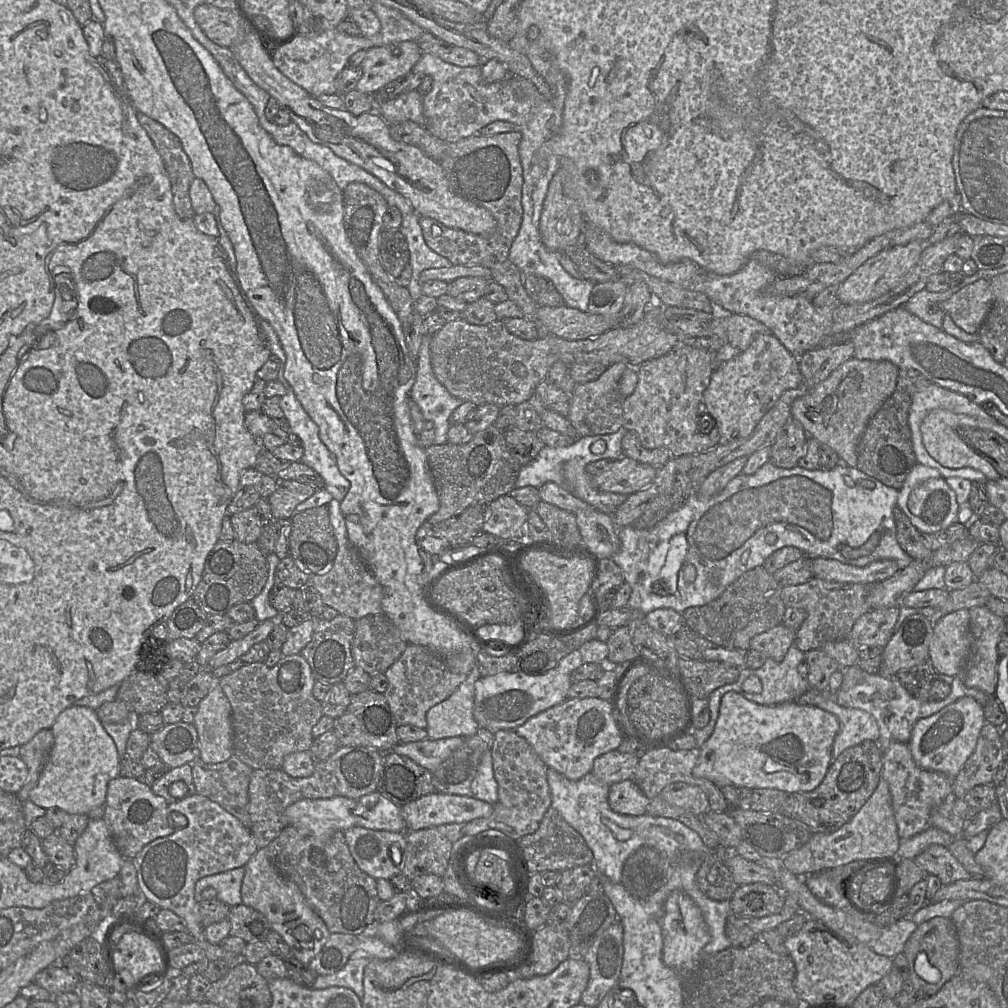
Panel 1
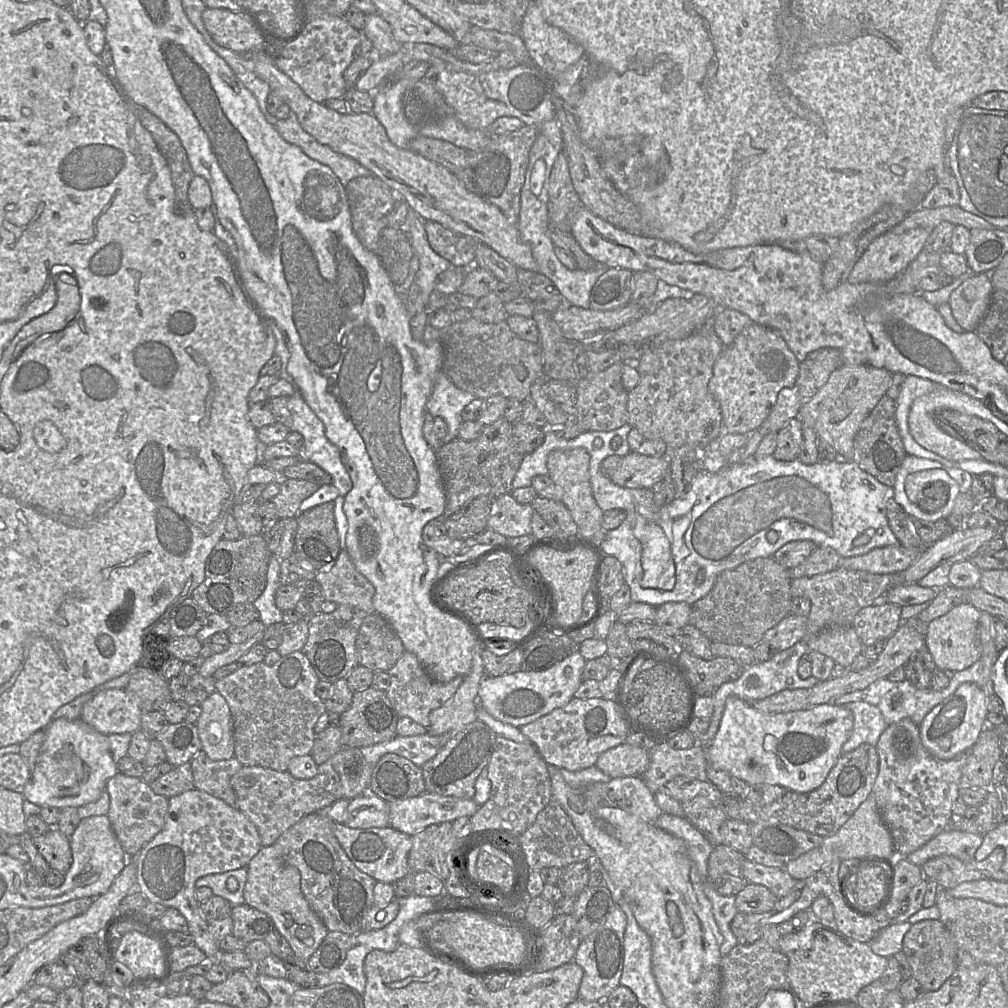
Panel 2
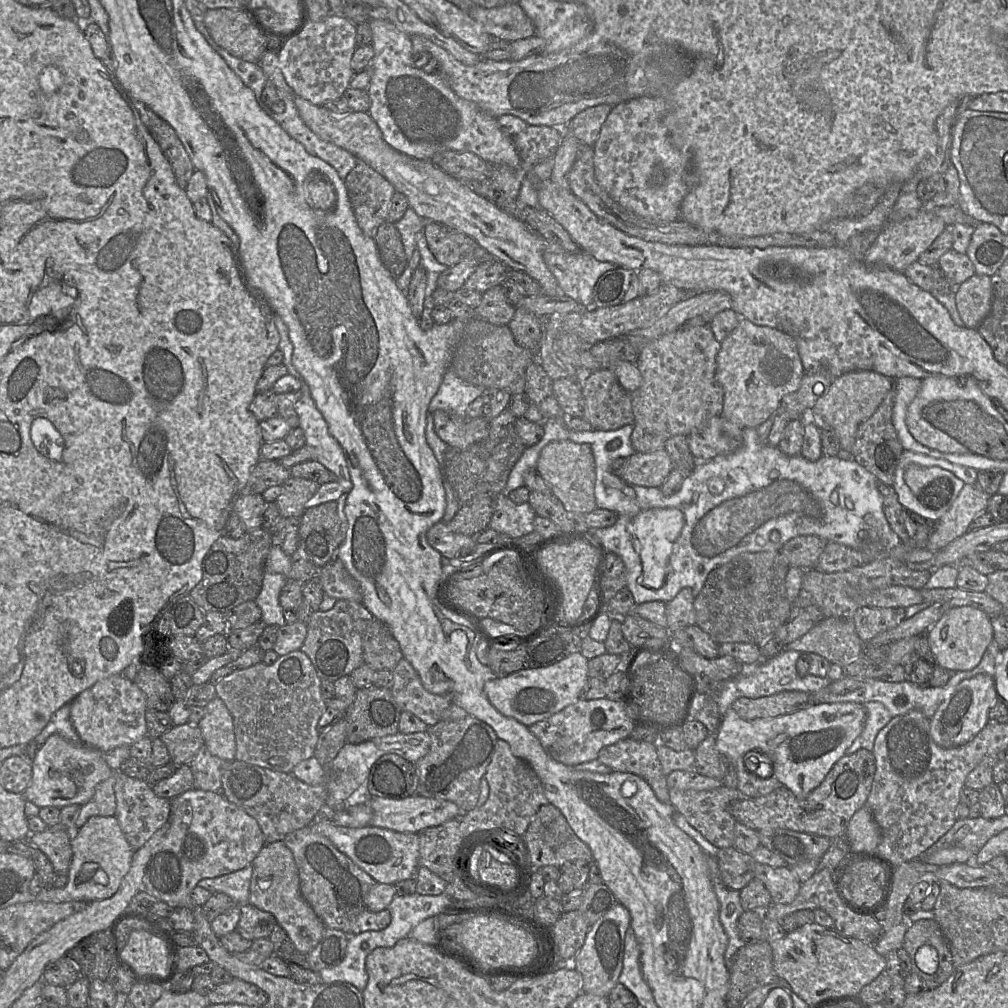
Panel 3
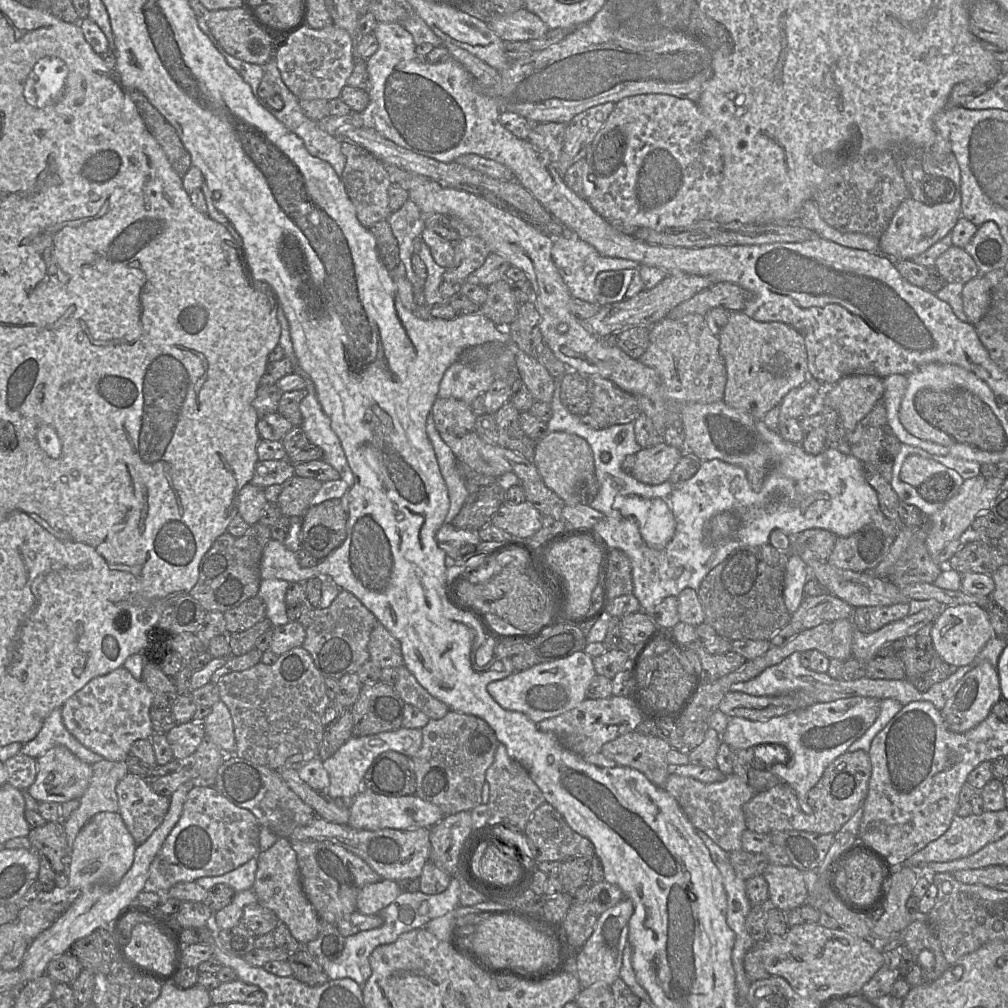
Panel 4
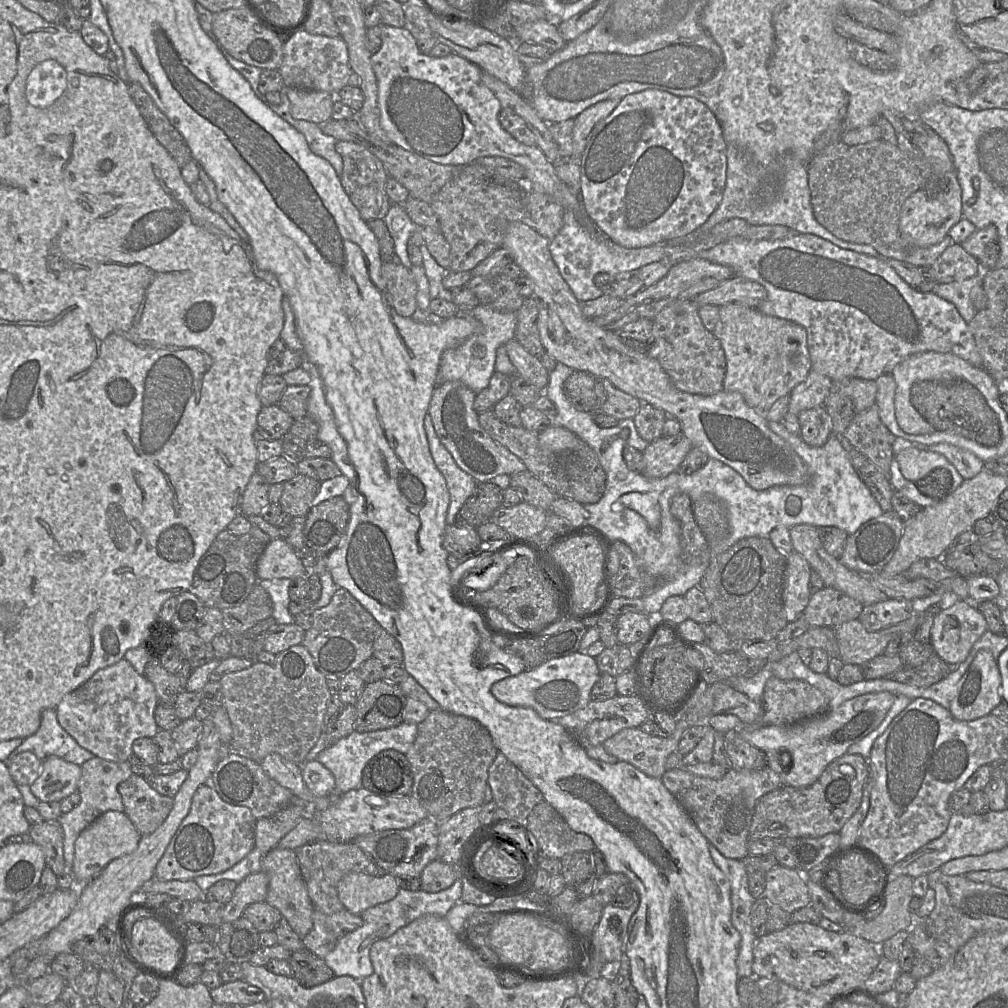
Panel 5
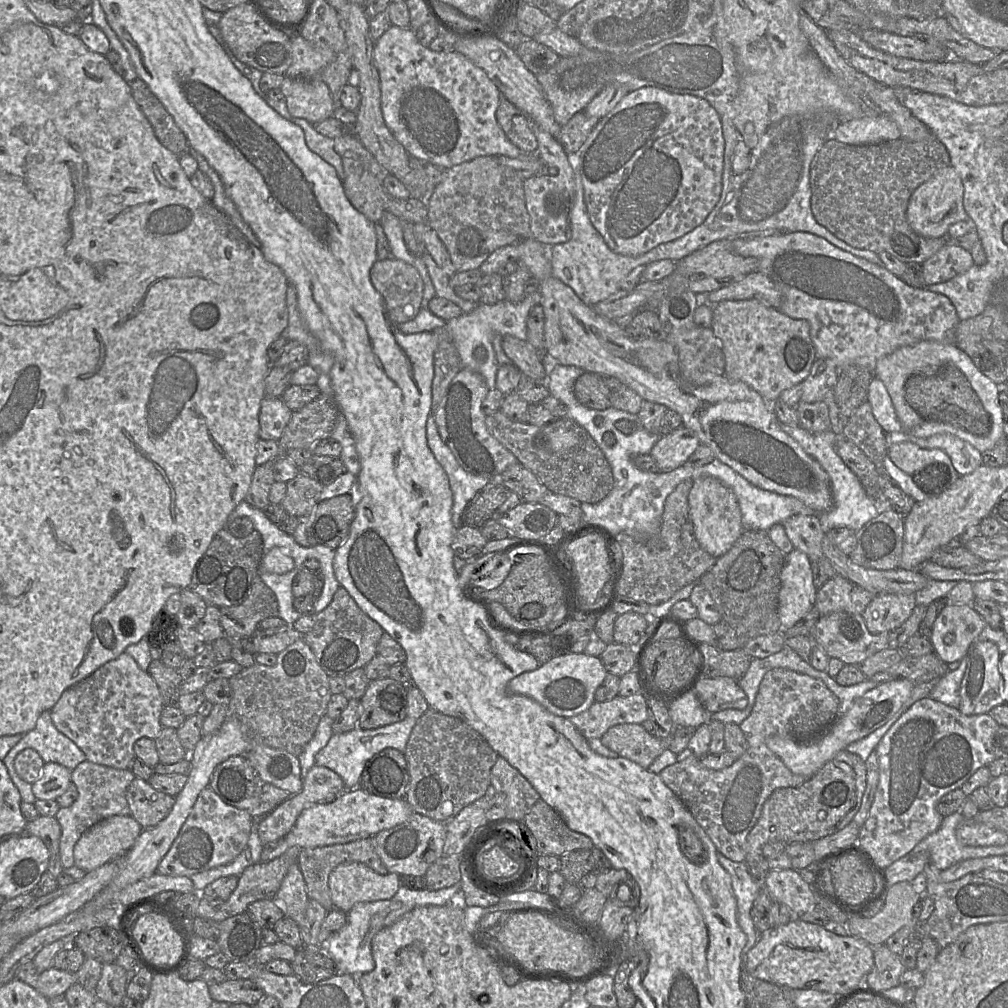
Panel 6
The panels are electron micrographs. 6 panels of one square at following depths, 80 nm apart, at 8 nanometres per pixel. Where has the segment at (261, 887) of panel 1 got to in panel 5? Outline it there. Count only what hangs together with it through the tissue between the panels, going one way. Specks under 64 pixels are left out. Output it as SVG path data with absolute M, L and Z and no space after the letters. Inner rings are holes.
M275 847L264 854L261 868L269 876L268 892L265 902L280 911L291 928L301 937L313 928L314 906L309 898L297 855L294 850Z

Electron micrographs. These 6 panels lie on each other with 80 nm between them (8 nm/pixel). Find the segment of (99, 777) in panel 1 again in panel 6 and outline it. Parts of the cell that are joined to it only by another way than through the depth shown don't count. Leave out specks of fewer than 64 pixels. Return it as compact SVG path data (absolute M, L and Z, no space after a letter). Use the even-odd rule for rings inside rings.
M45 763L41 776L31 784L32 792L36 799L56 800L71 782L71 770L58 763Z

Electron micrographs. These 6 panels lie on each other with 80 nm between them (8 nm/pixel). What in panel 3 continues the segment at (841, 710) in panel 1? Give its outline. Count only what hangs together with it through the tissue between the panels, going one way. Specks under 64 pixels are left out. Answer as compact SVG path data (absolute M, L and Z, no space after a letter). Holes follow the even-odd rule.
M881 702L863 704L866 712L866 721L862 733L846 749L845 755L851 755L859 749L873 750L875 739L879 731L893 718L888 709Z

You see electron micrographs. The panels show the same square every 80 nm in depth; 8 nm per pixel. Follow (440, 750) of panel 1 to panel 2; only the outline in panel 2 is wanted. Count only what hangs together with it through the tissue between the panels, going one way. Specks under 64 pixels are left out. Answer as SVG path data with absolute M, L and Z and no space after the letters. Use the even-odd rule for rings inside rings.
M429 733L416 736L395 736L394 738L360 748L366 762L373 768L386 754L402 756L418 767L435 757L445 745L446 736L431 736Z

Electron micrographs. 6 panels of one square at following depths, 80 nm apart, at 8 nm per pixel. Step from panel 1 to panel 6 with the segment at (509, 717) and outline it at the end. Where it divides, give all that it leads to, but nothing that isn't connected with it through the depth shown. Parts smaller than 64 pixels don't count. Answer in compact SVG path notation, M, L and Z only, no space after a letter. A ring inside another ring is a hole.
M567 653L550 659L533 671L524 672L508 682L510 693L532 698L550 713L570 718L587 710L595 702L595 692L607 671L597 656Z

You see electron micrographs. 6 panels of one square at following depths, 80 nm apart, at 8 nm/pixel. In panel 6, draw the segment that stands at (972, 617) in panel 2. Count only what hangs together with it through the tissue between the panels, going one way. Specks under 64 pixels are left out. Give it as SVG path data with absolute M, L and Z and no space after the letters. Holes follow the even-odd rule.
M948 604L939 613L932 626L929 640L933 645L934 653L946 664L960 661L986 625L971 604Z

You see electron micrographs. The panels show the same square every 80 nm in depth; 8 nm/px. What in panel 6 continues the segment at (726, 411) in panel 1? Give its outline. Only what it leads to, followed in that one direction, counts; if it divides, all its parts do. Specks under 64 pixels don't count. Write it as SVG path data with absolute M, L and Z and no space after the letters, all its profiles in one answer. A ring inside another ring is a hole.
M757 299L725 300L711 306L711 329L725 356L727 378L744 382L768 403L807 378L817 358L806 320L790 318Z

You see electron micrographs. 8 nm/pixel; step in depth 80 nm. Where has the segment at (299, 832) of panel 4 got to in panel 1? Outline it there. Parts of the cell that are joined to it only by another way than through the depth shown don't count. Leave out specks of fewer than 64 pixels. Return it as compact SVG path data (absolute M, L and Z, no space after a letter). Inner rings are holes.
M354 826L344 831L344 837L356 864L369 876L390 880L401 874L400 865L391 858L391 847L397 846L401 854L405 852L404 833Z

